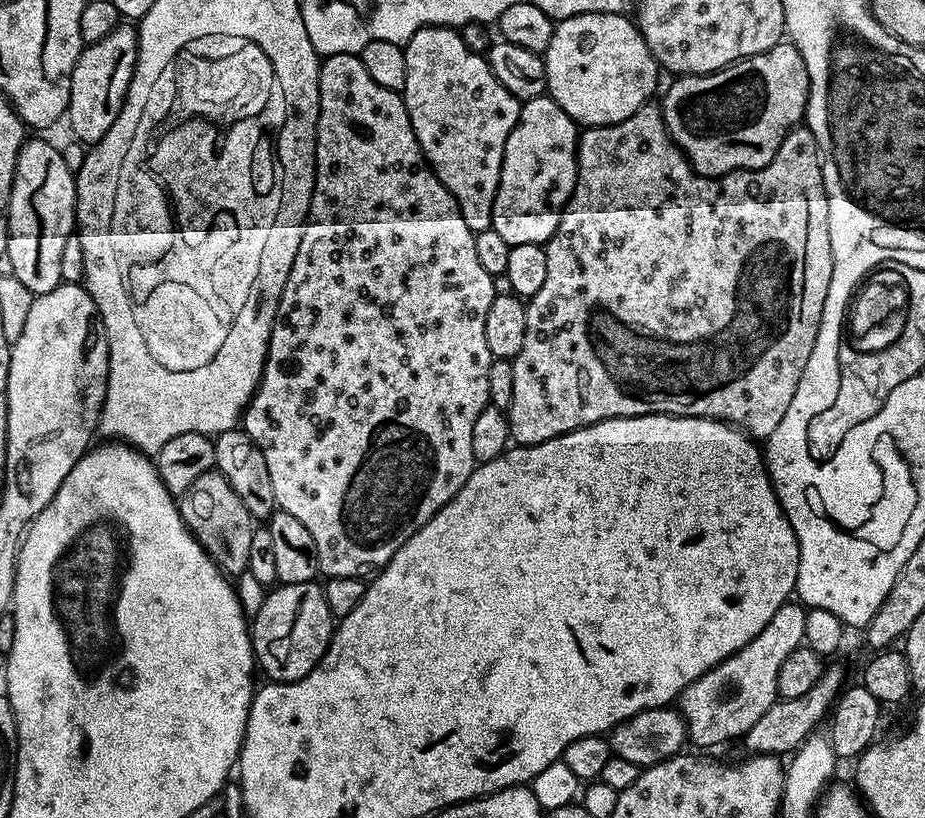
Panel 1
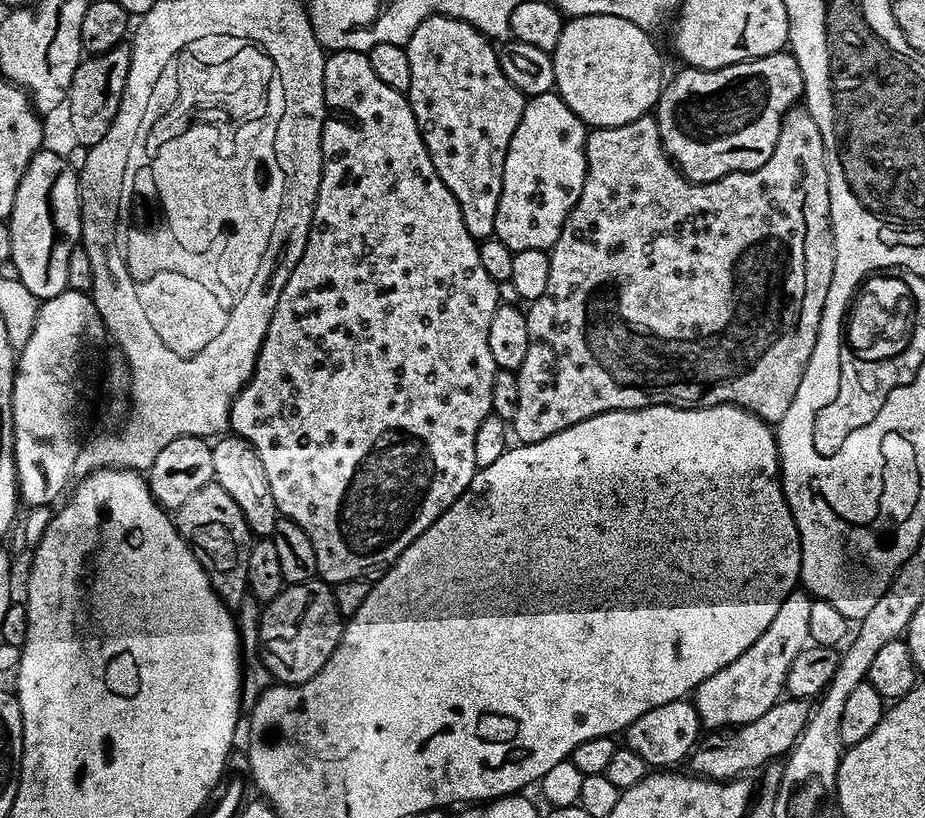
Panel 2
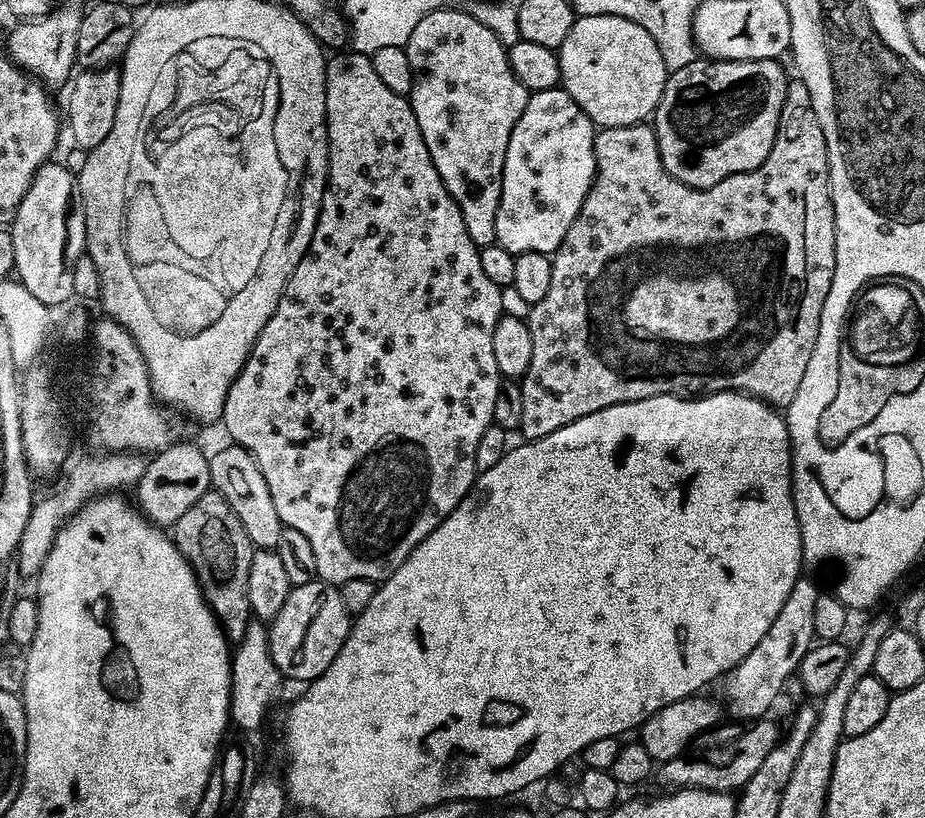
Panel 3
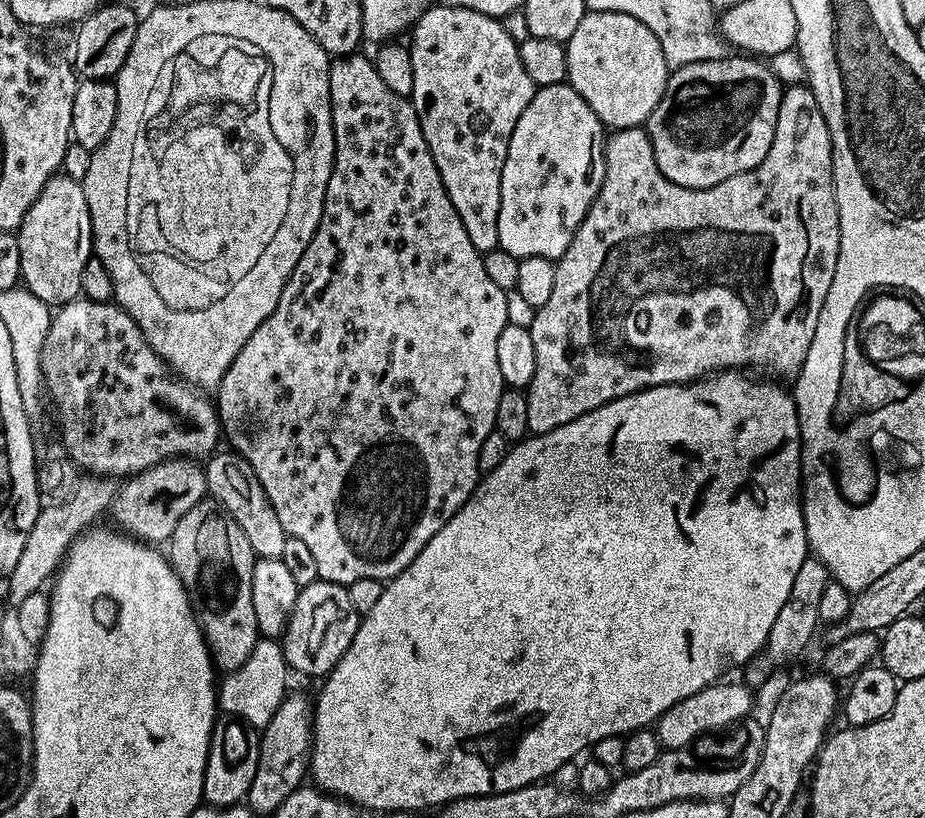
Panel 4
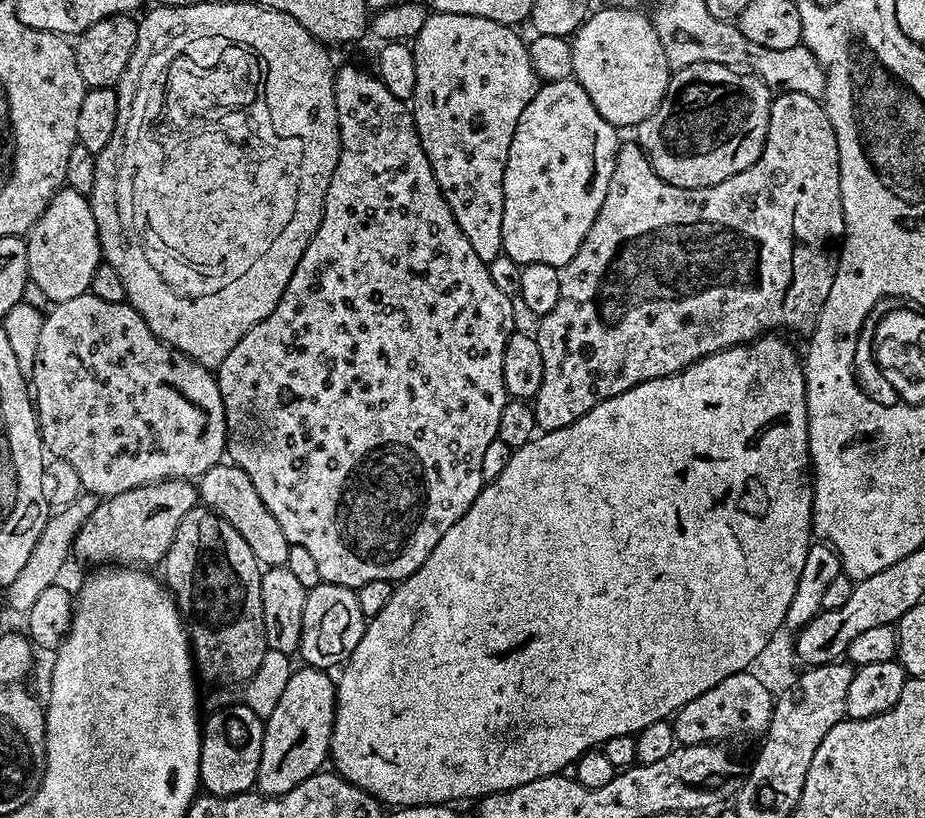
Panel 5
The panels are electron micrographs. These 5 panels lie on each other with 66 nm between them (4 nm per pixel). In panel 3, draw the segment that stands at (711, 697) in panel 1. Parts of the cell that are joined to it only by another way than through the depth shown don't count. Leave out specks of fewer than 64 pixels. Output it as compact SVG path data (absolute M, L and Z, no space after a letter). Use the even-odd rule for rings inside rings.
M807 578L796 580L794 590L790 590L790 598L786 598L786 606L782 606L778 618L774 618L770 630L766 630L762 642L758 642L758 646L754 646L754 650L750 650L750 654L727 673L723 681L724 692L732 703L733 714L741 716L744 722L755 721L767 713L764 711L775 702L784 683L791 676L793 679L802 658L817 639L814 630L814 606L820 595L821 589L816 589L814 581Z

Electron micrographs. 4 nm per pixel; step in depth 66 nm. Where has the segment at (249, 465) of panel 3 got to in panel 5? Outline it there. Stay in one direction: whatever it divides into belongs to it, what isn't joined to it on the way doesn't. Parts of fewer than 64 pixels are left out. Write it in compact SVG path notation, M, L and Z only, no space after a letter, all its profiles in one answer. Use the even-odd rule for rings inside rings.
M231 462L215 464L199 477L198 496L203 507L226 518L226 522L230 522L230 526L234 526L234 530L246 538L246 546L254 550L261 565L270 568L284 565L289 546L286 534L282 534L282 526L278 526L278 521L270 514L270 510L266 510L266 502L258 498L258 490L254 490L254 482L250 482L250 474L246 474L246 470Z

